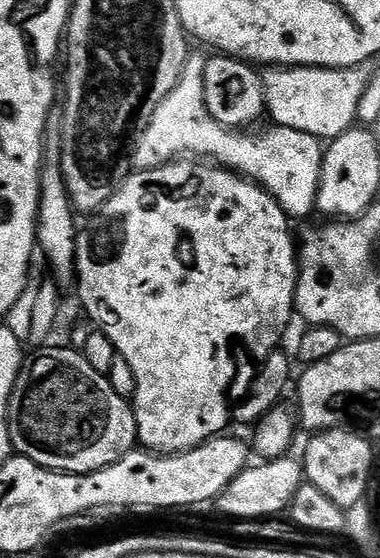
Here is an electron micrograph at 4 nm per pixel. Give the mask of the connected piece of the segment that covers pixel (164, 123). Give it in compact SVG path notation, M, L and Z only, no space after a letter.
M192 52L188 56L177 87L173 87L173 91L161 99L157 111L153 111L149 123L135 143L134 168L139 171L156 169L184 155L198 155L218 163L224 169L230 169L248 181L254 181L273 199L277 199L288 218L314 214L325 152L324 142L311 134L279 125L271 127L268 133L259 133L254 137L251 131L236 131L217 123L217 119L209 115L205 103L207 63L208 58L199 53Z

